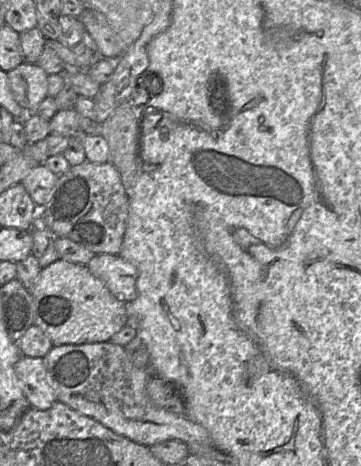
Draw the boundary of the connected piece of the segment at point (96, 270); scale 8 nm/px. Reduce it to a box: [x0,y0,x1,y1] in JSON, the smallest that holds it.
[87,254,138,302]

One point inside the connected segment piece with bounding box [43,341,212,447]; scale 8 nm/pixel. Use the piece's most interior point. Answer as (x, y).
(98, 380)

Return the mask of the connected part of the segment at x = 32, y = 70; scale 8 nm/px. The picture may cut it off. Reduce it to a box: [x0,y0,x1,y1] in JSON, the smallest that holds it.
[7,62,48,113]

